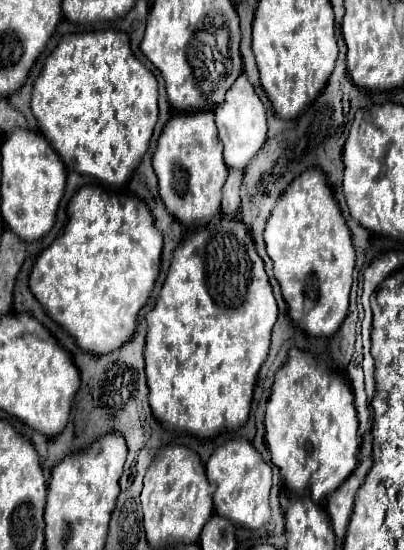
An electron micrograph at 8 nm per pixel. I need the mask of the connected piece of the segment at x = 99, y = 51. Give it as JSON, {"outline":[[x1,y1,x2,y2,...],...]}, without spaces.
{"outline":[[72,33,58,41,34,81,32,113,68,169,117,187,148,149,158,119,156,87,156,77,132,55,126,33]]}

